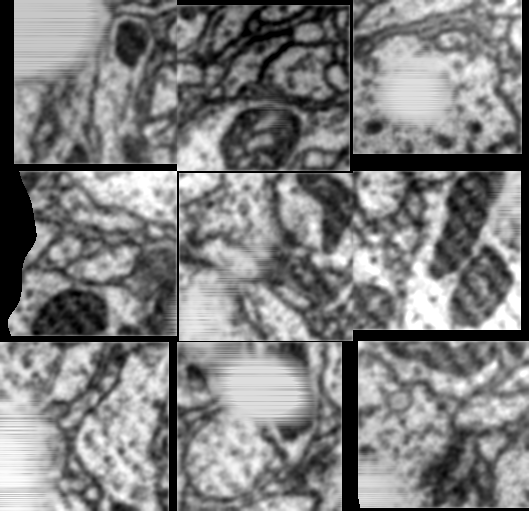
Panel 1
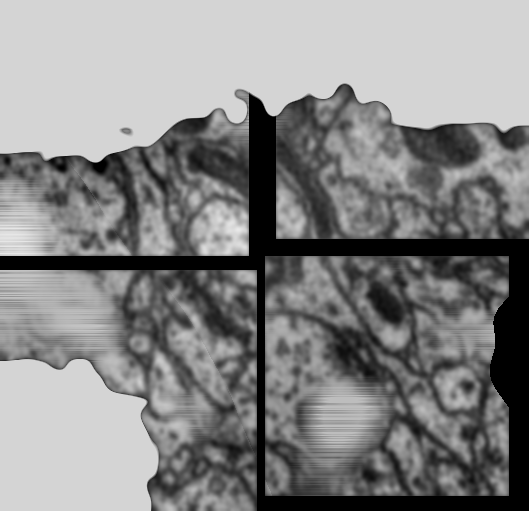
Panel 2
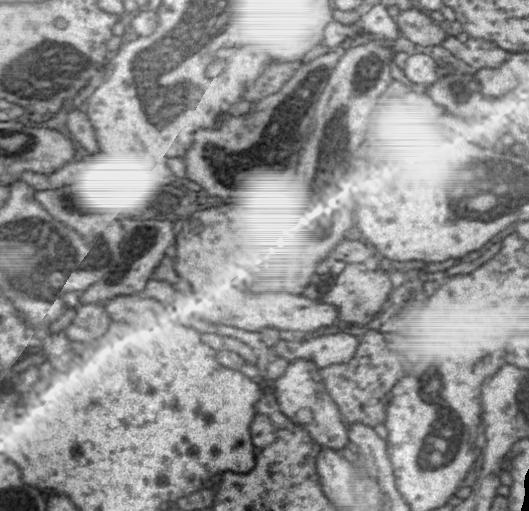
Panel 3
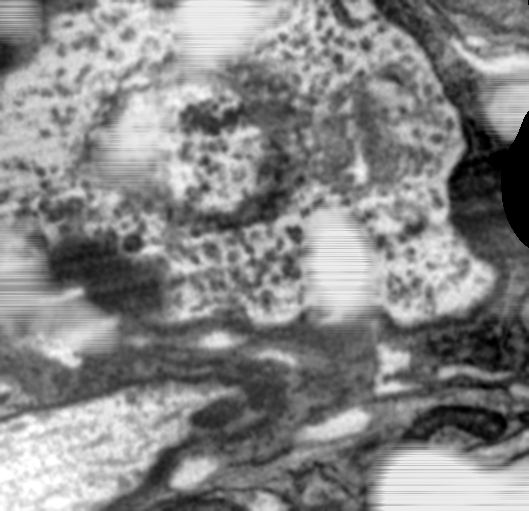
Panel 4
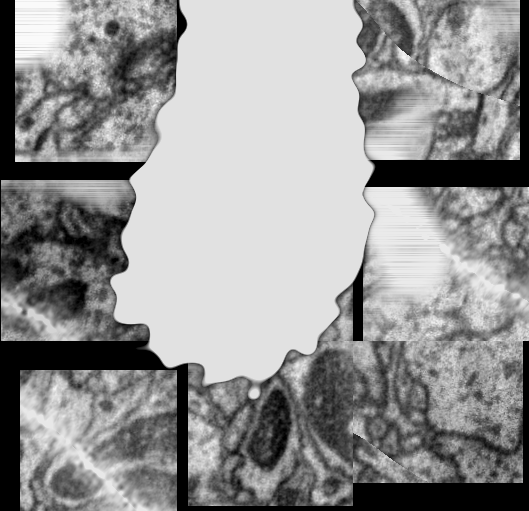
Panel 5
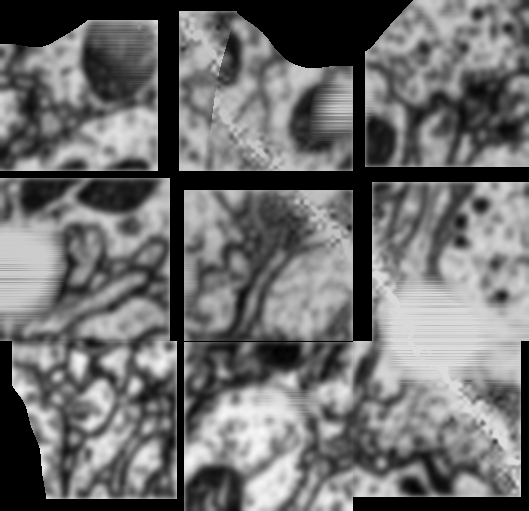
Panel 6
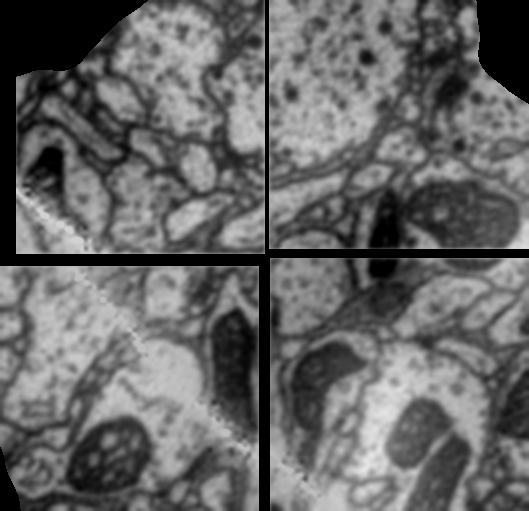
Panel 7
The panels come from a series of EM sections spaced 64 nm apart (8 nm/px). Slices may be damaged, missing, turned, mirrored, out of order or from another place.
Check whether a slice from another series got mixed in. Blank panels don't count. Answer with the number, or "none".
4

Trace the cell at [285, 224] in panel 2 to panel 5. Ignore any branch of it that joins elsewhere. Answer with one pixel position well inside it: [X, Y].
[472, 45]

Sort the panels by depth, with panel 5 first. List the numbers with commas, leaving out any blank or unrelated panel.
5, 3, 7, 1, 6, 2

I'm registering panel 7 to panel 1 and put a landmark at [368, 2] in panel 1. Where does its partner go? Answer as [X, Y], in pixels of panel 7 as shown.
[345, 198]

